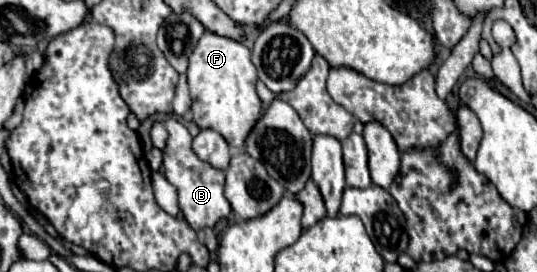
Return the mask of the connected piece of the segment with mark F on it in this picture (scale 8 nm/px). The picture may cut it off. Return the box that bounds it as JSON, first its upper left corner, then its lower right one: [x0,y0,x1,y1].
[187,32,261,148]

